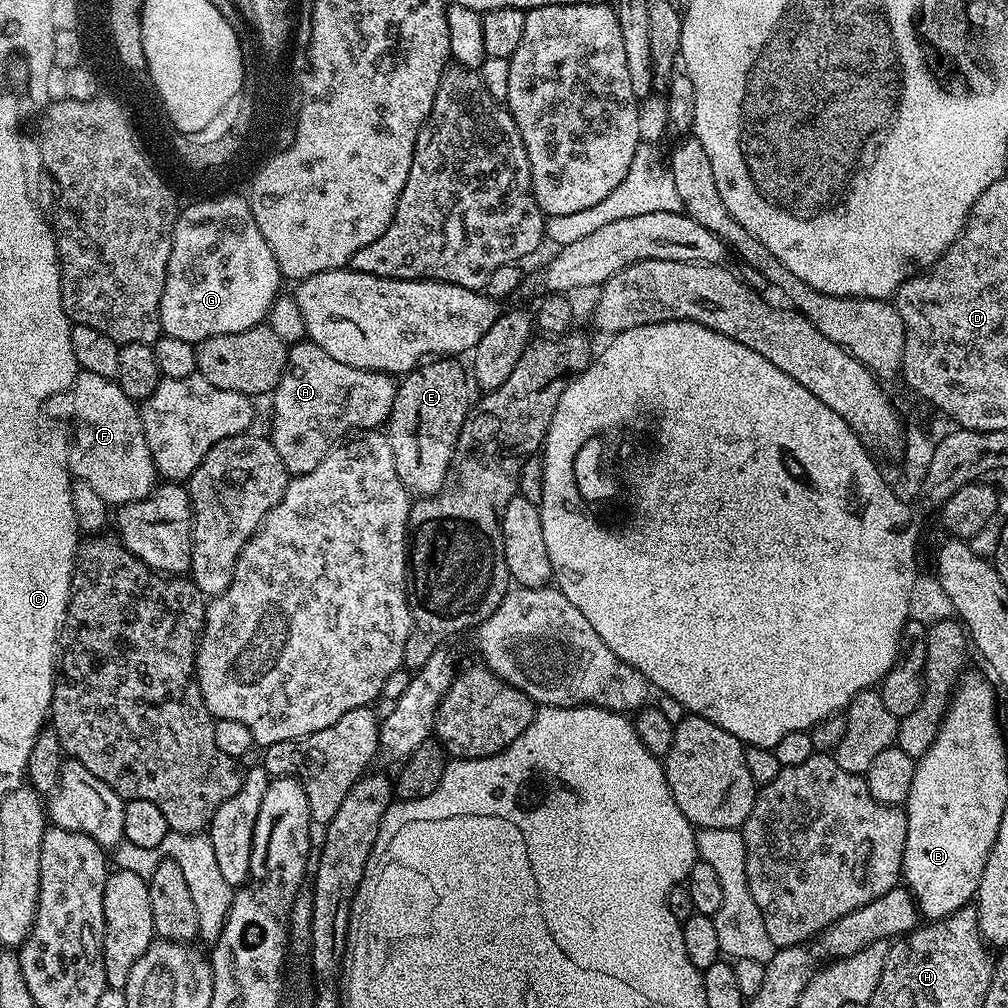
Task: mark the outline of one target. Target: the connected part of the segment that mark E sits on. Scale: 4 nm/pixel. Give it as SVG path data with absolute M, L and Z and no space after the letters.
M432 358L397 383L386 435L394 454L394 470L413 497L434 496L448 473L458 434L470 411L470 376L456 358Z

